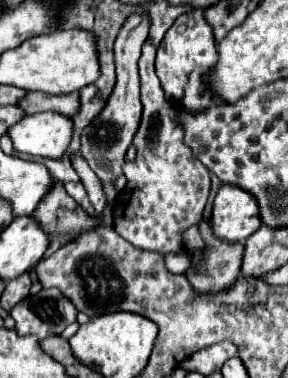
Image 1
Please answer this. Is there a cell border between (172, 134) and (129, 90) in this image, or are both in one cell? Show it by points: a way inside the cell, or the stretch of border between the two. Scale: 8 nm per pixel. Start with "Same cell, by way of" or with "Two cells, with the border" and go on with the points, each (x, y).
Two cells, with the border (133, 145), (143, 113), (138, 61), (140, 60), (143, 44), (149, 40)

